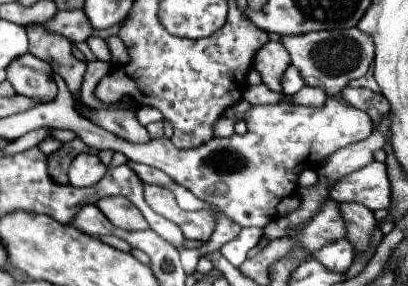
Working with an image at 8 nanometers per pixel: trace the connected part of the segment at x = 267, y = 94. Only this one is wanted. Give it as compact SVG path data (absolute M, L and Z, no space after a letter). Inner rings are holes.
M257 85L257 87L247 87L243 93L243 99L247 99L251 105L265 105L265 103L279 103L285 95L277 95L271 89L267 89L265 85Z

